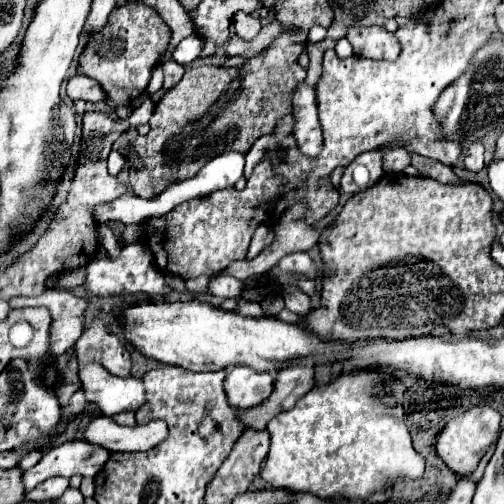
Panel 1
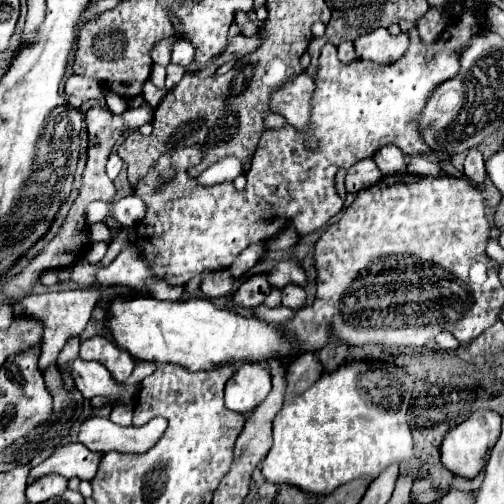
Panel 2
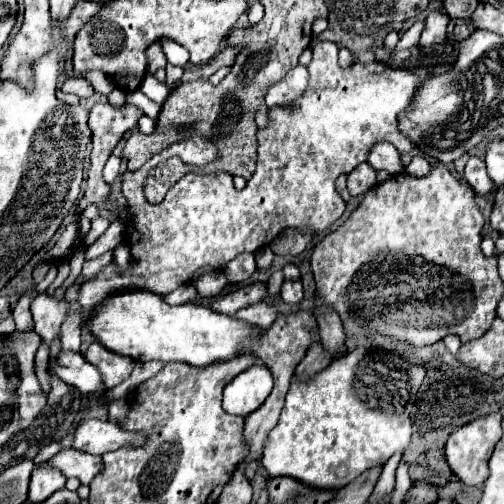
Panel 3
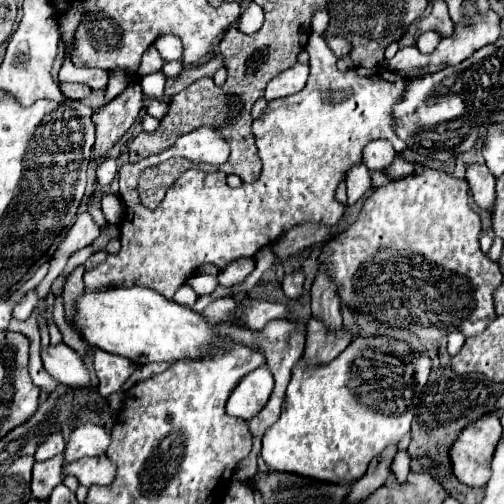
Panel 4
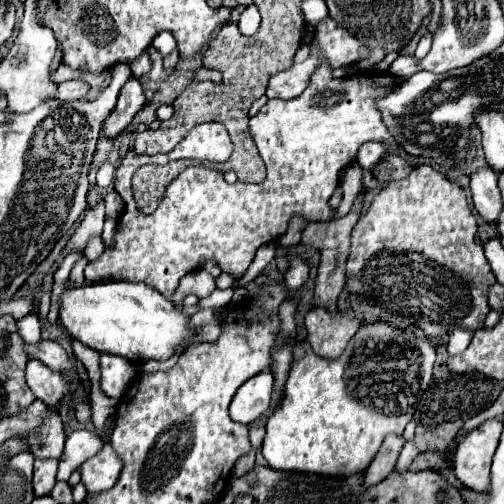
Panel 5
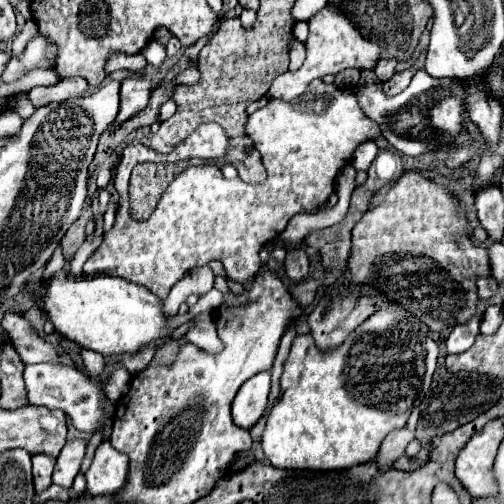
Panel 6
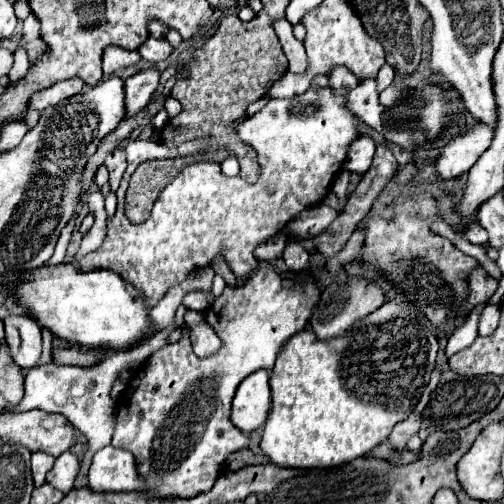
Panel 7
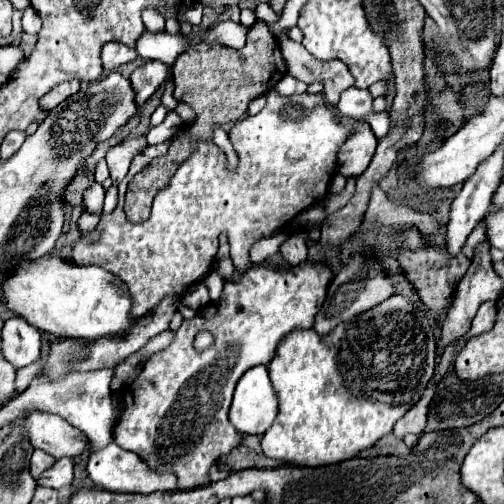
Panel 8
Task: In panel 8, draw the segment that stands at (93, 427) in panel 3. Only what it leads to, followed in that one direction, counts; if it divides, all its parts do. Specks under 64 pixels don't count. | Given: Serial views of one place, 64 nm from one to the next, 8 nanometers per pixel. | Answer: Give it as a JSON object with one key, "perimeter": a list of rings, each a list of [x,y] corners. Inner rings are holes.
{"perimeter":[[[62,458],[62,460],[56,460],[56,464],[52,468],[44,470],[36,482],[38,482],[38,486],[62,490],[72,484],[72,472],[74,472],[74,462],[70,458]]]}

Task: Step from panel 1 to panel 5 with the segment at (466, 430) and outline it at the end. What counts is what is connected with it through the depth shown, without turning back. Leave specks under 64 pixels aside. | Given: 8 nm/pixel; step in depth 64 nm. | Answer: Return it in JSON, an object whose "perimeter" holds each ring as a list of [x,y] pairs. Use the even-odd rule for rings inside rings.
{"perimeter":[[[492,418],[470,432],[454,452],[456,478],[474,492],[490,490],[490,464],[502,434],[502,420]]]}

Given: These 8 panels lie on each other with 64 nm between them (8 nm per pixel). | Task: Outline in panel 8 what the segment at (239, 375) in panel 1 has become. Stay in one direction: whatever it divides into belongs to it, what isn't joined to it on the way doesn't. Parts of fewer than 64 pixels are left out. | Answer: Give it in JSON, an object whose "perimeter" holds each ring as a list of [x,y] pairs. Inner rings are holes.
{"perimeter":[[[266,366],[250,368],[238,380],[230,406],[230,422],[240,434],[264,434],[278,414],[278,398]]]}

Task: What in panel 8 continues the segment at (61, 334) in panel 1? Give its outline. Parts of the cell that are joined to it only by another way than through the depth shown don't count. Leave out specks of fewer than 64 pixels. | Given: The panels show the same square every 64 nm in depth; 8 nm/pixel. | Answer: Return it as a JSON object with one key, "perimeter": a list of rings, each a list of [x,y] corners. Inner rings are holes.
{"perimeter":[[[270,90],[266,94],[266,106],[256,116],[246,116],[244,120],[238,120],[228,134],[238,154],[238,166],[234,170],[228,168],[226,154],[218,150],[214,142],[198,140],[192,156],[178,166],[172,180],[164,186],[164,190],[156,194],[156,202],[152,204],[150,218],[142,224],[132,224],[124,212],[128,184],[136,172],[146,168],[154,158],[165,155],[174,140],[170,138],[162,144],[148,144],[138,156],[134,156],[128,176],[118,184],[118,190],[120,190],[118,206],[110,214],[104,214],[100,218],[100,224],[96,226],[96,230],[100,232],[100,238],[90,242],[90,232],[80,234],[72,242],[72,260],[80,266],[90,266],[90,264],[100,266],[110,274],[114,274],[118,280],[122,280],[130,290],[132,318],[144,316],[156,304],[160,304],[162,298],[170,294],[182,296],[192,284],[204,280],[214,262],[214,256],[218,250],[218,236],[222,232],[228,234],[234,268],[244,272],[246,268],[250,268],[248,250],[256,240],[260,240],[262,236],[274,234],[280,226],[296,218],[300,212],[320,202],[328,192],[330,178],[336,174],[336,148],[344,144],[350,132],[346,130],[344,124],[336,120],[336,116],[332,114],[332,108],[322,100],[324,100],[322,94],[280,96],[276,90]]]}

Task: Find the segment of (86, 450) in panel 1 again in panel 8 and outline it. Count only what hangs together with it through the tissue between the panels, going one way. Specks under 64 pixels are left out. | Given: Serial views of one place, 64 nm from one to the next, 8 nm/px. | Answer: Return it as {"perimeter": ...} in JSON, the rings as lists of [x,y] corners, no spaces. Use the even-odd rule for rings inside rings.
{"perimeter":[[[110,442],[102,450],[90,454],[88,474],[92,482],[110,492],[136,492],[136,494],[152,494],[152,492],[178,492],[178,480],[174,474],[158,474],[154,472],[138,454],[122,450],[118,444]]]}

